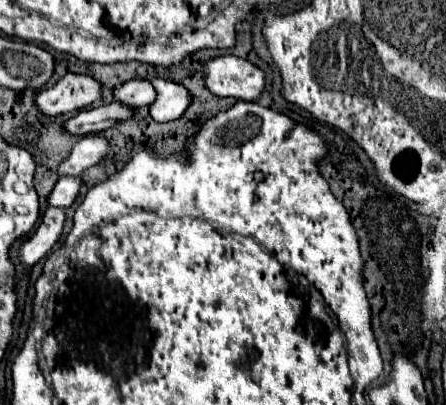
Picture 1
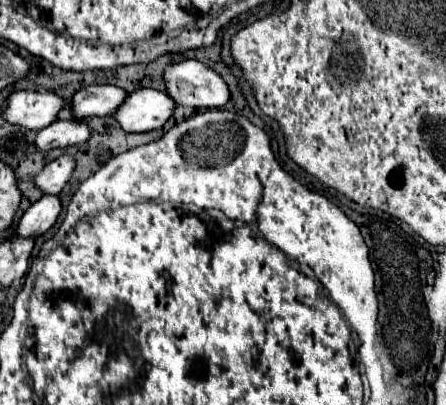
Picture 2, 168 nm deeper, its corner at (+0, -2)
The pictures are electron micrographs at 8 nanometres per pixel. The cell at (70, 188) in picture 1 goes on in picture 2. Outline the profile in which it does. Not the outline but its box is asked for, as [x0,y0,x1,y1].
[17,194,61,236]

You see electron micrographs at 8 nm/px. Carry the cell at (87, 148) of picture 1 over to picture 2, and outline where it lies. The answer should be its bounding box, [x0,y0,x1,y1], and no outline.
[35,154,75,194]

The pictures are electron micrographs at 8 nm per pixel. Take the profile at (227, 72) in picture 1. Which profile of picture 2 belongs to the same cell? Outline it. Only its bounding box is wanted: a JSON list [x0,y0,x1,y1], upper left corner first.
[165,60,231,108]

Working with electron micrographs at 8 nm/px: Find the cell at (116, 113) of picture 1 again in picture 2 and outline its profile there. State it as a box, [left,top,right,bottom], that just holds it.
[35,120,91,152]

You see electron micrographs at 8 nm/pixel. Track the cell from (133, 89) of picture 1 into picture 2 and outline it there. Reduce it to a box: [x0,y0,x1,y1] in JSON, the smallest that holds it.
[73,86,127,120]

